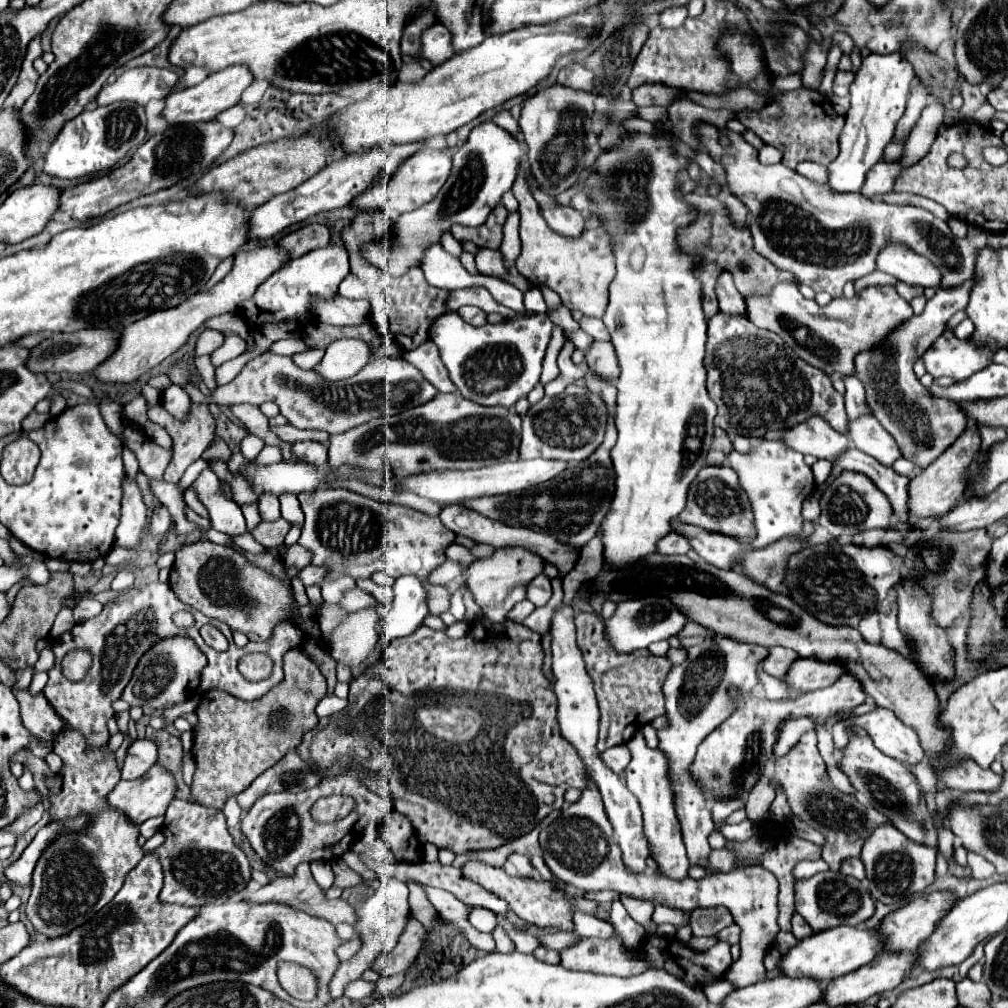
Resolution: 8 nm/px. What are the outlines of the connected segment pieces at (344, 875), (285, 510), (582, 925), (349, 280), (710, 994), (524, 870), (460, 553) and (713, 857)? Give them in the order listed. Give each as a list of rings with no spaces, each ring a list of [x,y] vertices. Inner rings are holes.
[[[341,857],[333,859],[331,865],[333,865],[333,873],[335,873],[335,883],[333,883],[335,887],[345,889],[345,887],[353,887],[353,885],[359,885],[359,883],[361,883],[361,877],[359,877],[357,873],[353,873],[353,871],[345,865],[345,861],[343,861]]]
[[[284,493],[279,497],[279,501],[282,517],[290,524],[302,528],[304,524],[304,514],[303,511],[300,510],[301,507],[297,495]]]
[[[573,911],[573,925],[575,925],[575,933],[583,937],[609,937],[611,935],[611,927],[605,921],[599,921],[597,917],[581,913],[581,911]]]
[[[349,273],[349,277],[345,277],[339,285],[339,295],[347,297],[347,299],[365,299],[367,293],[365,293],[365,285],[353,275]]]
[[[725,978],[710,983],[703,988],[708,1001],[715,1004],[720,1004],[721,1001],[734,990],[733,985]]]
[[[512,853],[509,855],[508,860],[516,867],[519,874],[523,877],[535,877],[535,875],[537,875],[537,871],[535,871],[527,856],[520,853]]]
[[[451,543],[445,553],[447,553],[449,557],[453,557],[453,559],[463,559],[463,561],[465,561],[463,565],[469,565],[469,563],[475,559],[475,557],[469,553],[469,549],[465,549],[463,545],[457,545],[457,543]]]
[[[711,849],[709,867],[717,873],[729,873],[737,869],[737,865],[733,865],[733,857],[729,857],[729,849]]]

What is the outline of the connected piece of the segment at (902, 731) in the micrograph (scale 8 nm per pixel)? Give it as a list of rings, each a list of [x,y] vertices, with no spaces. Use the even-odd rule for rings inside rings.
[[[875,707],[861,717],[851,717],[847,723],[865,729],[879,751],[901,761],[903,765],[919,763],[925,757],[917,733],[901,723],[897,715],[889,709]]]

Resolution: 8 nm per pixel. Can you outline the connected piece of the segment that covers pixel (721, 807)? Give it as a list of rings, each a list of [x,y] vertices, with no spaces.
[[[735,799],[735,801],[715,801],[715,805],[713,805],[713,821],[715,821],[715,825],[725,823],[729,813],[739,809],[739,805],[743,807],[745,803],[741,799]]]

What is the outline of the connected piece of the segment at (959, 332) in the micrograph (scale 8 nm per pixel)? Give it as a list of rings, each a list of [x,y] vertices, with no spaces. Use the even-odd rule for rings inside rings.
[[[969,318],[965,319],[961,322],[955,329],[953,330],[956,337],[959,339],[968,339],[971,337],[974,331],[974,325]]]

